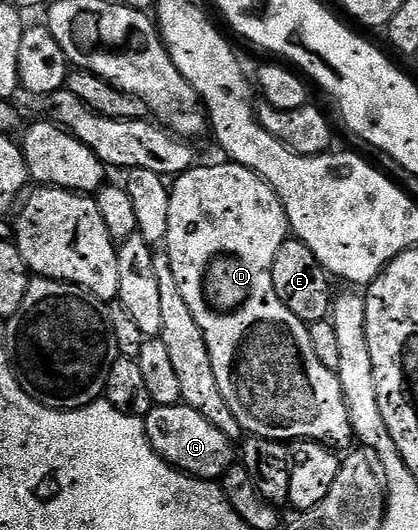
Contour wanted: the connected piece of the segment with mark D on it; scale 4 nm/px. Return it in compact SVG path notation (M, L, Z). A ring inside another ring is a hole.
M198 164L172 182L167 235L163 242L179 295L183 295L183 303L187 303L191 315L195 315L195 323L199 323L199 331L207 341L207 351L211 351L211 367L215 367L219 392L227 399L231 415L239 419L242 430L250 437L282 443L320 441L337 451L348 450L354 435L343 387L336 372L315 359L308 325L295 319L295 315L279 303L279 295L275 295L271 283L275 251L283 247L291 233L283 203L255 171L242 165L224 164Z

